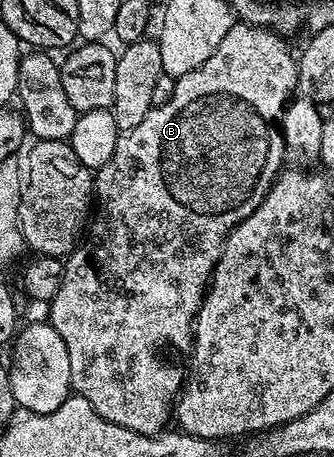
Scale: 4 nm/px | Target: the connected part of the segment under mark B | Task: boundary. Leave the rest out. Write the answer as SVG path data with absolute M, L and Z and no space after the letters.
M235 22L227 34L223 34L223 42L203 62L201 68L191 70L187 74L176 77L173 82L173 93L163 106L151 107L143 119L133 130L120 133L115 142L115 154L95 172L95 215L91 220L93 237L89 241L78 243L64 261L61 285L58 293L47 304L47 320L63 338L67 346L68 359L71 362L72 391L78 396L87 398L91 406L107 422L115 422L115 426L123 426L127 430L135 430L139 434L158 436L170 427L171 417L175 412L175 401L183 387L182 369L169 368L161 351L170 344L173 348L188 349L193 343L193 321L203 302L213 271L221 257L225 240L243 218L247 218L263 202L263 198L271 190L273 179L282 171L286 159L285 143L281 137L281 116L285 106L294 95L297 86L297 62L295 52L288 48L286 37L277 35L270 28L260 28L254 24Z

